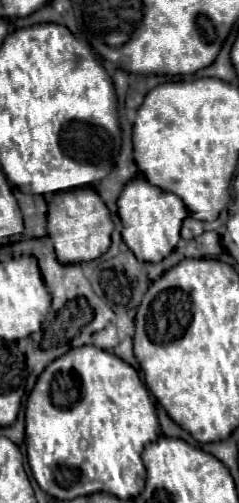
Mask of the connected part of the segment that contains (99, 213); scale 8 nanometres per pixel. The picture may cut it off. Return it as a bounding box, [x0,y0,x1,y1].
[47,189,113,263]

